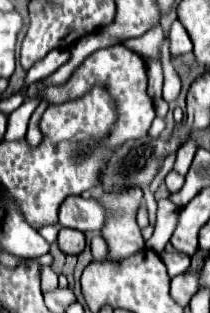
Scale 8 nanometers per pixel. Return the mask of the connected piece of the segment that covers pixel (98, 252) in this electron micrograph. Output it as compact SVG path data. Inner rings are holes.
M95 236L91 240L91 252L93 252L93 260L95 262L103 262L103 258L107 256L107 244L105 244L105 240L99 238L99 236Z

